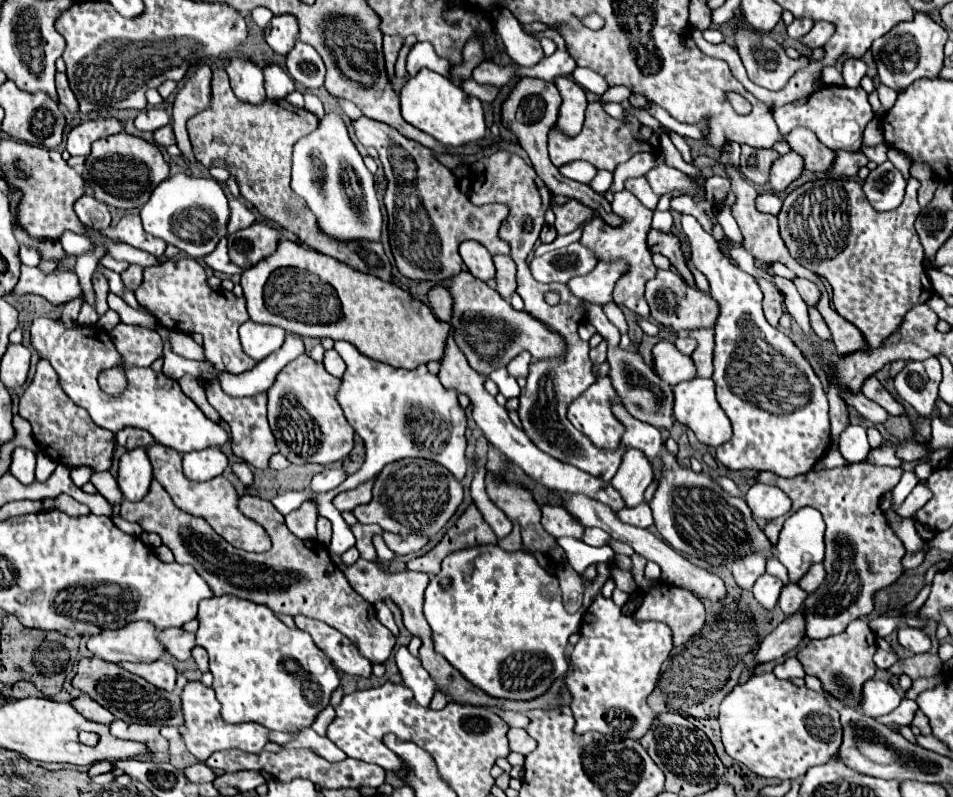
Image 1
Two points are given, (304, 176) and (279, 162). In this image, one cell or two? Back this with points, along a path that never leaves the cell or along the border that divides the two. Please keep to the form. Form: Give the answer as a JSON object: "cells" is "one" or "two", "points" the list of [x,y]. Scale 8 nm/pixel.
{"cells":"two","points":[[310,134],[302,137],[294,145],[293,163],[291,166],[291,188],[296,195],[299,195],[306,201],[310,211],[315,215]]}

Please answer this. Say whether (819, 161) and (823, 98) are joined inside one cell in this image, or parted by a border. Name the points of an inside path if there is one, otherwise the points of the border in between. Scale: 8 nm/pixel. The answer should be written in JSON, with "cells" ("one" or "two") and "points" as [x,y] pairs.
{"cells":"two","points":[[784,137],[788,136],[789,132],[798,127],[805,127],[816,135],[820,143],[836,152]]}

